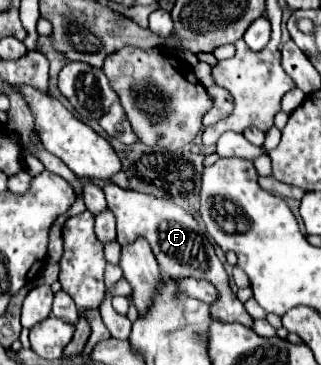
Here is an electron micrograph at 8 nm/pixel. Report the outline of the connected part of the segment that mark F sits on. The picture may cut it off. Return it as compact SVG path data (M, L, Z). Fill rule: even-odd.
M107 183L103 187L103 193L107 197L109 211L115 215L117 221L117 241L121 247L133 243L135 239L143 237L151 245L151 251L155 253L155 259L161 267L161 273L167 279L181 279L181 277L195 277L195 279L205 279L215 285L217 289L217 299L211 303L209 311L213 319L219 321L237 321L247 327L251 327L251 317L247 315L243 303L235 297L235 293L229 287L229 277L215 255L211 239L199 229L197 221L193 215L189 215L183 207L171 203L169 199L159 199L153 195L143 195L139 191L127 191L117 187L115 183Z

